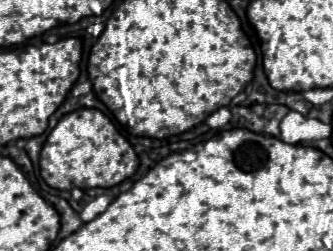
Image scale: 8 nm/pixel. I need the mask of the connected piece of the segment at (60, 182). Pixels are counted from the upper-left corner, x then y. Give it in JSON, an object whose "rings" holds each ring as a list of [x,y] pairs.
{"rings":[[[77,109],[67,113],[49,133],[41,149],[41,177],[55,189],[115,187],[129,179],[139,165],[131,143],[117,131],[113,121],[99,109]]]}

